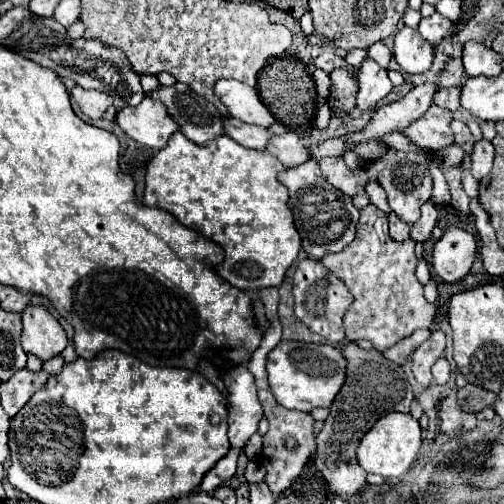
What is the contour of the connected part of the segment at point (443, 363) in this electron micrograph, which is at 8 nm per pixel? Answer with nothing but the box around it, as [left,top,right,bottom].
[433,357,449,383]

